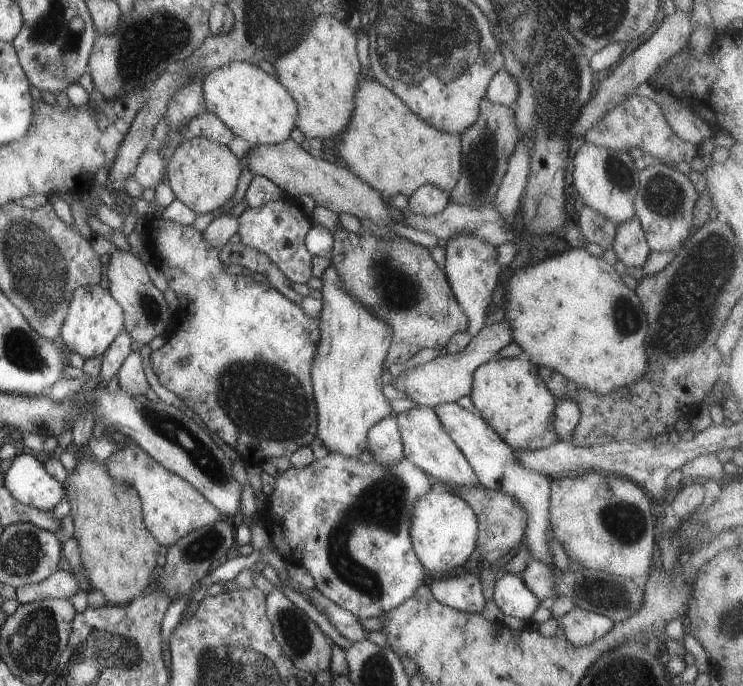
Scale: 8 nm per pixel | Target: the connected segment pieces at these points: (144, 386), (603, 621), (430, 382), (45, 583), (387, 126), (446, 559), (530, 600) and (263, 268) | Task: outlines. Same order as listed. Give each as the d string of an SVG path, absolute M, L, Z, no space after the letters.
M131 350L126 356L124 364L118 370L118 374L116 374L119 386L126 388L126 392L134 394L134 396L145 396L150 388L144 373L142 360L139 350Z
M574 607L559 619L560 632L573 645L588 646L606 636L615 622L607 616Z
M506 316L502 322L485 324L464 350L447 356L440 355L425 364L409 368L396 376L391 385L406 392L406 398L418 405L433 408L442 402L458 402L460 398L472 392L474 371L485 362L498 358L498 352L512 341L511 322Z
M60 568L38 584L18 586L16 598L20 604L37 602L46 598L70 598L80 592L80 582L70 569Z
M361 78L356 96L354 96L355 109L348 122L348 128L336 140L337 154L341 155L344 165L346 164L353 173L386 198L396 196L396 194L409 197L424 184L438 186L450 192L458 182L461 169L462 141L460 135L434 130L432 126L416 118L416 114L412 114L404 101L400 102L400 100L401 98L396 98L390 90L378 84L376 79L362 82Z
M431 489L420 496L412 508L410 538L416 556L426 572L448 572L465 564L476 550L479 531L478 517L463 497L450 491Z
M504 571L497 576L493 599L505 615L520 618L527 623L542 604L528 588L523 576Z
M230 242L226 243L222 250L222 259L227 265L239 264L244 268L264 274L272 287L278 288L288 300L300 305L303 296L294 291L290 284L291 280L278 268L277 264L274 264L273 260L270 260L267 254L241 243L235 245Z

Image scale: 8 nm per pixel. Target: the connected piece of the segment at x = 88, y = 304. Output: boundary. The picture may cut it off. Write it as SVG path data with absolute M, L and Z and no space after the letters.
M101 285L78 287L70 300L70 308L60 328L62 341L70 352L80 354L85 359L102 357L110 348L114 338L125 328L125 312L122 306L111 295L111 292Z

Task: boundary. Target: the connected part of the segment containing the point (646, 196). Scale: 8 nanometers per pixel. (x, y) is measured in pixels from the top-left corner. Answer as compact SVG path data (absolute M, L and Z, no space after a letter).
M660 162L639 170L635 198L635 216L646 234L648 246L652 251L678 251L683 242L691 235L694 224L695 206L698 192L688 176L674 166Z

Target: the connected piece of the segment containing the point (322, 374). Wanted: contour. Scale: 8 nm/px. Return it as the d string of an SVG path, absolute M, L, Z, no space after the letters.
M334 264L324 270L321 282L320 340L311 366L318 412L316 436L329 453L338 452L344 458L358 459L367 450L370 429L393 411L382 393L382 375L392 344L392 326L376 318L368 306L348 294Z

